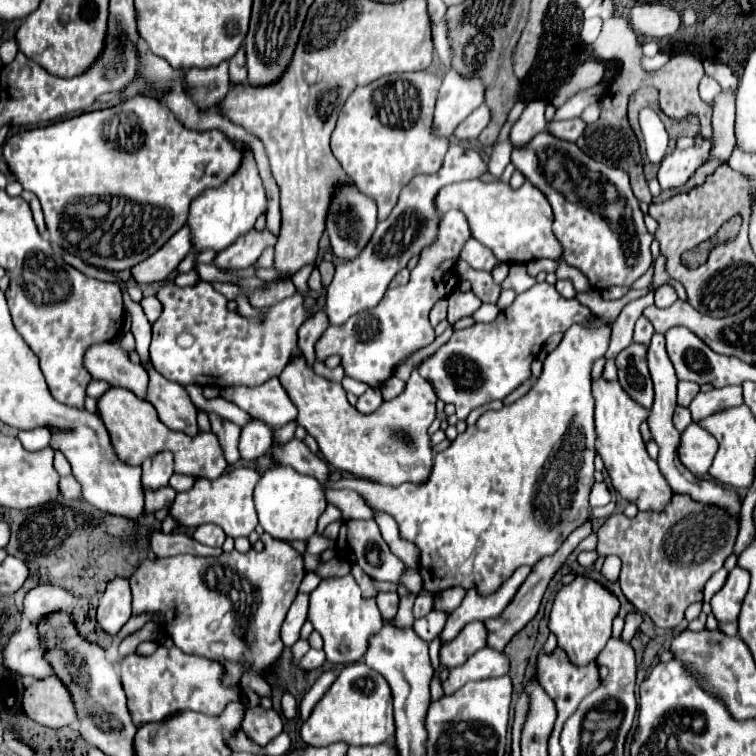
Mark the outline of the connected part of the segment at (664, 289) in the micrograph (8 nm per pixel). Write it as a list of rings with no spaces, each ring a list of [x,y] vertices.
[[[662,284],[654,292],[654,300],[656,300],[658,308],[668,308],[668,306],[672,306],[678,300],[678,296],[676,296],[676,290],[670,284]]]

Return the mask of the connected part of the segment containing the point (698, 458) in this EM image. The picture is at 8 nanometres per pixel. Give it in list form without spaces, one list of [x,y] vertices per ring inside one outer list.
[[[694,422],[680,436],[678,446],[680,462],[696,476],[704,476],[708,472],[716,450],[718,450],[716,438]]]

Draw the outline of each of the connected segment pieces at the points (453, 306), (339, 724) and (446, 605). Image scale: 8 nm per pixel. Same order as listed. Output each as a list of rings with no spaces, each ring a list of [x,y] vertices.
[[[454,292],[448,296],[448,320],[450,324],[454,324],[456,320],[470,316],[474,310],[480,308],[480,298],[474,292]]]
[[[364,662],[348,664],[312,708],[308,720],[300,726],[300,738],[316,748],[334,742],[344,742],[348,746],[376,746],[394,738],[392,694],[384,676],[370,670]]]
[[[452,586],[452,588],[446,588],[444,592],[436,594],[434,598],[434,608],[436,610],[446,610],[446,612],[452,612],[464,598],[464,588],[462,586]]]

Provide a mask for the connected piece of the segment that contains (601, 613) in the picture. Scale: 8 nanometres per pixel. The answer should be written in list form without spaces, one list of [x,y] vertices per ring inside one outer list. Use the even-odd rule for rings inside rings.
[[[576,576],[570,584],[562,586],[554,598],[550,612],[550,630],[558,636],[558,646],[564,648],[574,664],[588,664],[596,660],[598,652],[610,640],[612,620],[618,616],[618,598],[598,580],[590,576]]]

